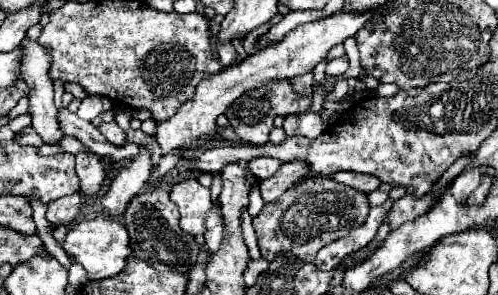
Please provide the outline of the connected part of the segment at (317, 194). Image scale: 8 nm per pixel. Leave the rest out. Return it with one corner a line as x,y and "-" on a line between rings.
309,175
303,181
291,185
277,201
267,203
261,213
253,219
253,229
257,235
261,255
267,261
275,259
279,253
299,249
297,257
305,263
313,263
319,249
323,249
335,239
345,237
353,227
365,223
367,213
369,201
365,193
335,183
329,177

